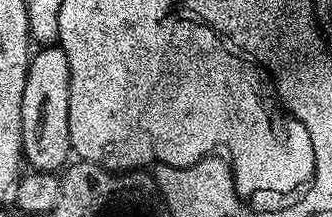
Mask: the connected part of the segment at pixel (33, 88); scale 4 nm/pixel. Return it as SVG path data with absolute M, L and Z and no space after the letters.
M58 44L48 45L38 51L40 53L30 54L25 91L21 95L22 156L26 164L28 161L32 165L32 170L55 171L68 160L67 153L69 157L72 152L69 135L69 59L65 59L65 51Z

